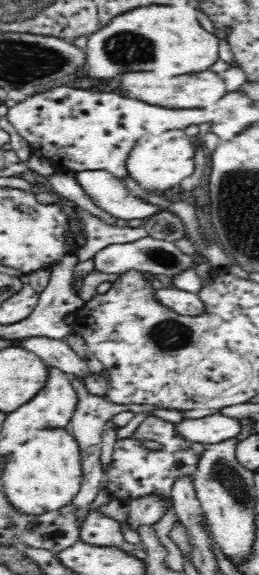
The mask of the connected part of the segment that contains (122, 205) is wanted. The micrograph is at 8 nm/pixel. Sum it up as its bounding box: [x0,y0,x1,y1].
[77,169,161,219]

